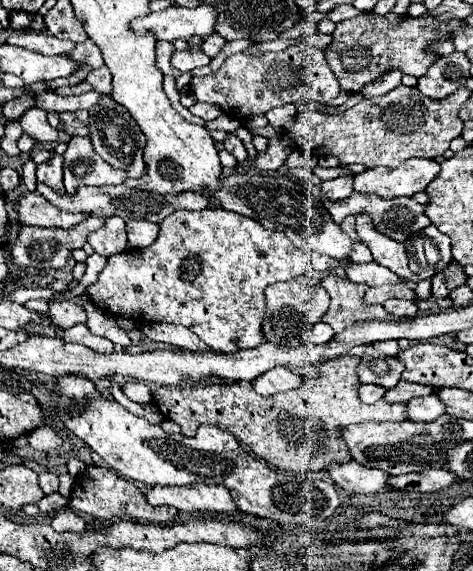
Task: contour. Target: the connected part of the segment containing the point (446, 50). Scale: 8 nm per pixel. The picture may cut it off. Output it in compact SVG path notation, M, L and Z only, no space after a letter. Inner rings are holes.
M444 39L444 41L434 41L432 45L426 47L428 53L436 53L436 55L450 55L454 51L454 43L452 39Z

